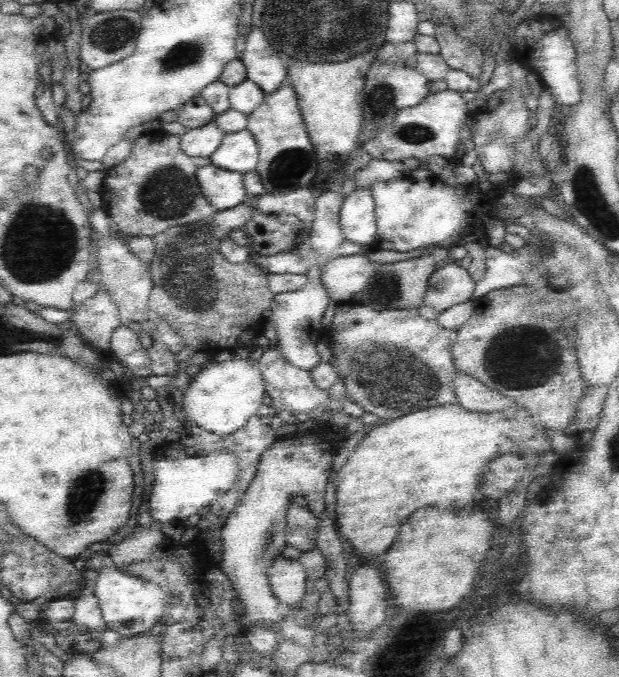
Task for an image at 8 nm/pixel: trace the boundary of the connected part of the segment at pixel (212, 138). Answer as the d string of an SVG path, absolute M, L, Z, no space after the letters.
M214 121L204 126L187 129L180 138L180 147L188 156L210 158L220 146L224 131Z

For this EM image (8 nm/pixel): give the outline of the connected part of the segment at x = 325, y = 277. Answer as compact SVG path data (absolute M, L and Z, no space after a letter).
M360 252L354 255L332 258L322 266L322 282L329 298L336 302L348 300L368 284L374 274L374 265Z

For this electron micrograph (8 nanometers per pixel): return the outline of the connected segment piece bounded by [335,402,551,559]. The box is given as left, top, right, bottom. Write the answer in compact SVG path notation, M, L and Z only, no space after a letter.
M458 402L454 404L448 404L444 408L426 408L426 410L420 410L420 412L408 413L408 416L400 416L398 420L392 420L390 424L380 424L376 426L370 434L366 434L366 438L361 440L358 446L347 457L346 464L342 466L342 470L338 472L338 488L336 488L336 498L338 498L338 506L336 506L336 526L338 532L349 540L351 546L355 548L364 558L376 558L380 554L384 554L390 544L394 542L396 538L396 532L398 528L408 520L408 516L418 510L418 508L424 508L424 506L438 506L438 508L464 508L466 504L472 502L474 498L474 492L478 490L480 486L480 476L484 472L484 468L488 466L488 462L498 456L498 454L504 454L504 452L513 452L516 454L522 454L522 450L529 446L538 452L546 452L551 450L551 442L546 436L544 426L540 423L540 420L536 417L532 417L528 414L528 417L519 417L516 415L517 409L508 409L502 412L472 412L468 411L461 406L458 406Z

